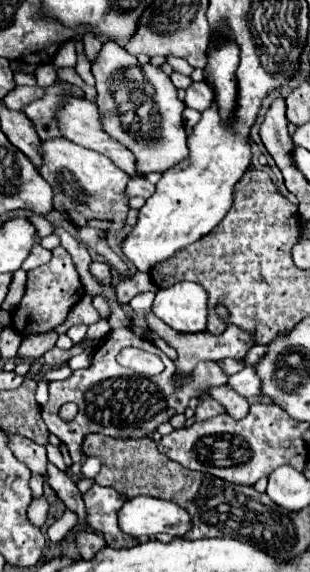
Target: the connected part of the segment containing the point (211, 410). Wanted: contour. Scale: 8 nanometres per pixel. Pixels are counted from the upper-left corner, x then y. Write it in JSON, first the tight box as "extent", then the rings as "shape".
{"extent":[194,398,224,420],"shape":[[[202,398],[200,404],[198,404],[198,408],[196,408],[194,420],[206,420],[206,418],[218,416],[218,414],[222,414],[222,412],[224,412],[224,408],[222,408],[218,402],[214,402],[212,398]]]}

